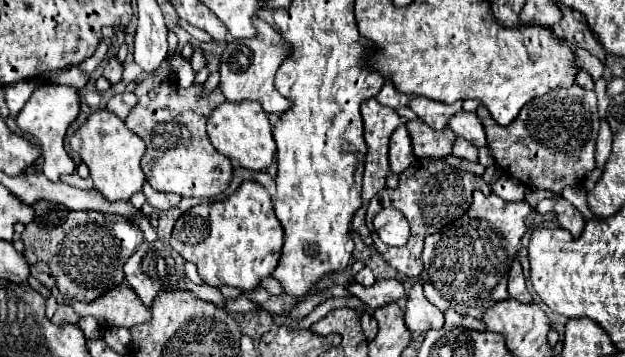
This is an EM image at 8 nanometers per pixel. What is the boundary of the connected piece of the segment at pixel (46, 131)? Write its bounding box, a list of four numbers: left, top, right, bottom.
[17,83,79,181]

